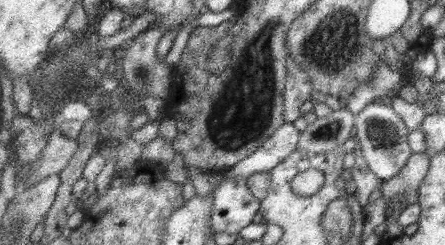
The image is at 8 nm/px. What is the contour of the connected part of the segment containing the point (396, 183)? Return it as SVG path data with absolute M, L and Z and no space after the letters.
M411 152L406 164L396 173L394 177L384 180L378 185L381 197L390 200L390 207L385 211L385 217L392 212L392 202L401 195L414 193L419 188L420 182L424 180L428 172L429 158L425 152Z

